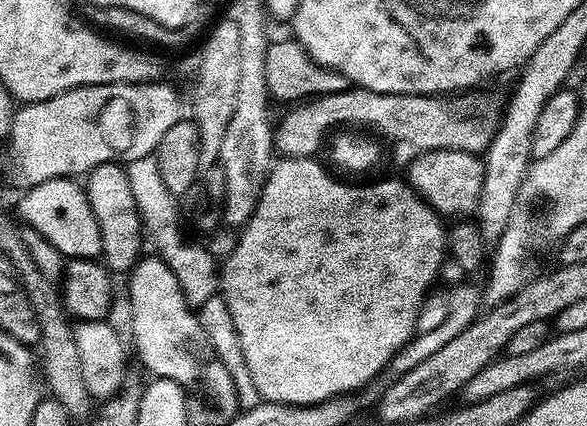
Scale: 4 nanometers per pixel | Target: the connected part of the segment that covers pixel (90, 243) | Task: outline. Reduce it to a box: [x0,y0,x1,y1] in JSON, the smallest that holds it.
[17,178,101,259]

